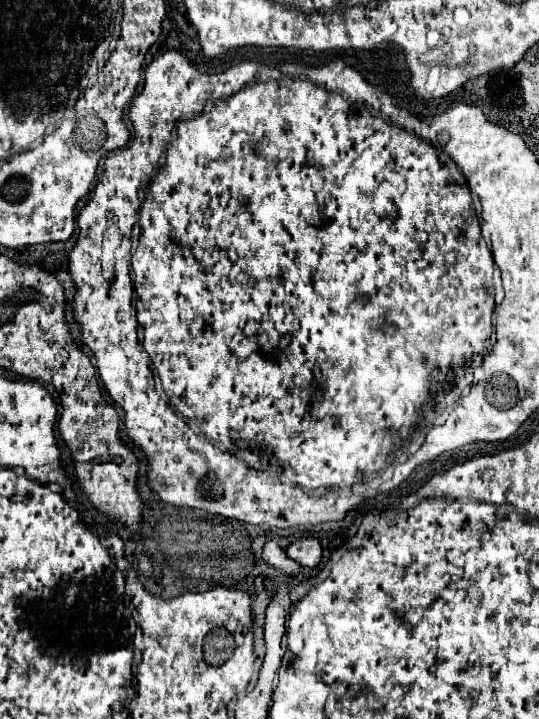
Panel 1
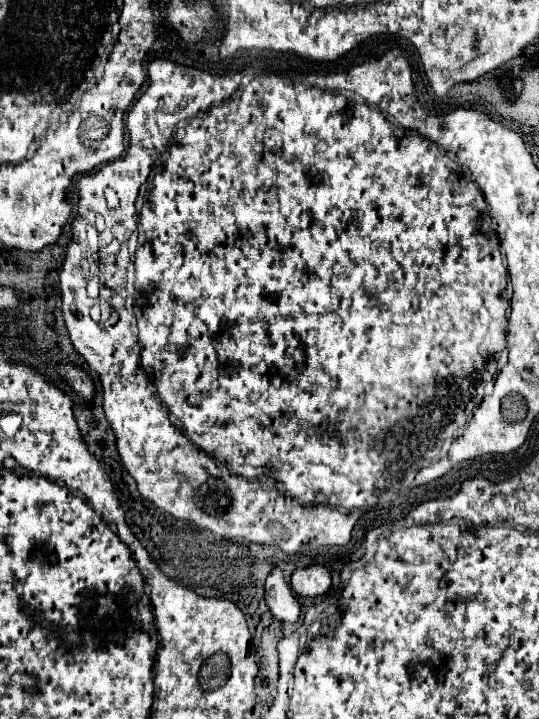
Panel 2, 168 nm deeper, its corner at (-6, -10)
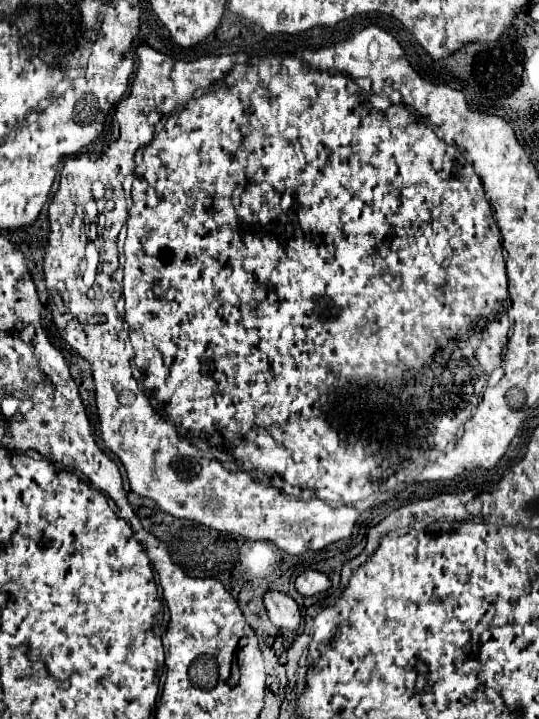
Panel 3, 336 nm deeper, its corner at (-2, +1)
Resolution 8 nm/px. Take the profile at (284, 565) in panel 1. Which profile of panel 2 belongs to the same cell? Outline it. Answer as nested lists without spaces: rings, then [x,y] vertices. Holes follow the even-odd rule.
[[[273,568],[273,572],[267,576],[265,602],[271,614],[281,622],[293,624],[299,620],[299,602],[291,594],[291,586],[285,582],[283,572],[279,568]]]

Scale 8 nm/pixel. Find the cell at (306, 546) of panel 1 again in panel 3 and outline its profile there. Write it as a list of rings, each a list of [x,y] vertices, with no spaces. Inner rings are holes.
[[[303,571],[297,579],[295,579],[295,589],[301,595],[317,595],[323,593],[331,587],[331,581],[325,573],[319,571]]]

